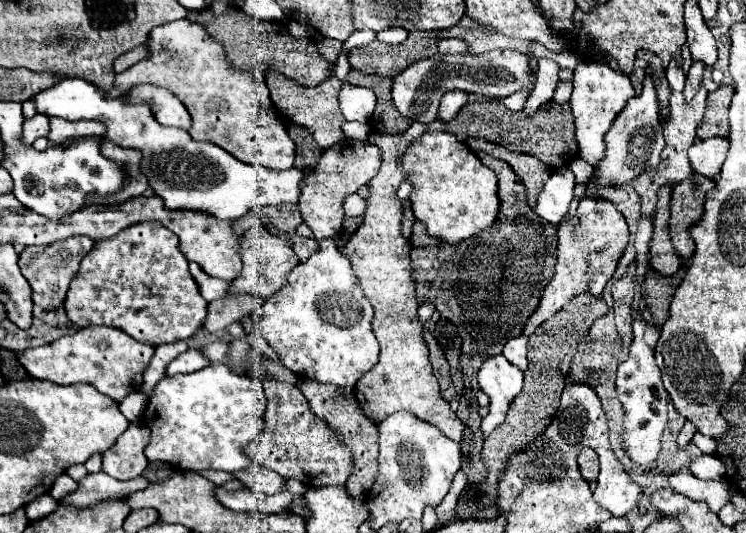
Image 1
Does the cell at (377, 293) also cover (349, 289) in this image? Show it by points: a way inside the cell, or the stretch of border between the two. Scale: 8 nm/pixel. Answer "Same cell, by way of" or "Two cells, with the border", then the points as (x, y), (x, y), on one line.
Two cells, with the border (339, 248), (350, 259), (358, 283), (374, 308), (372, 331), (378, 340), (380, 352), (378, 364), (367, 372)

